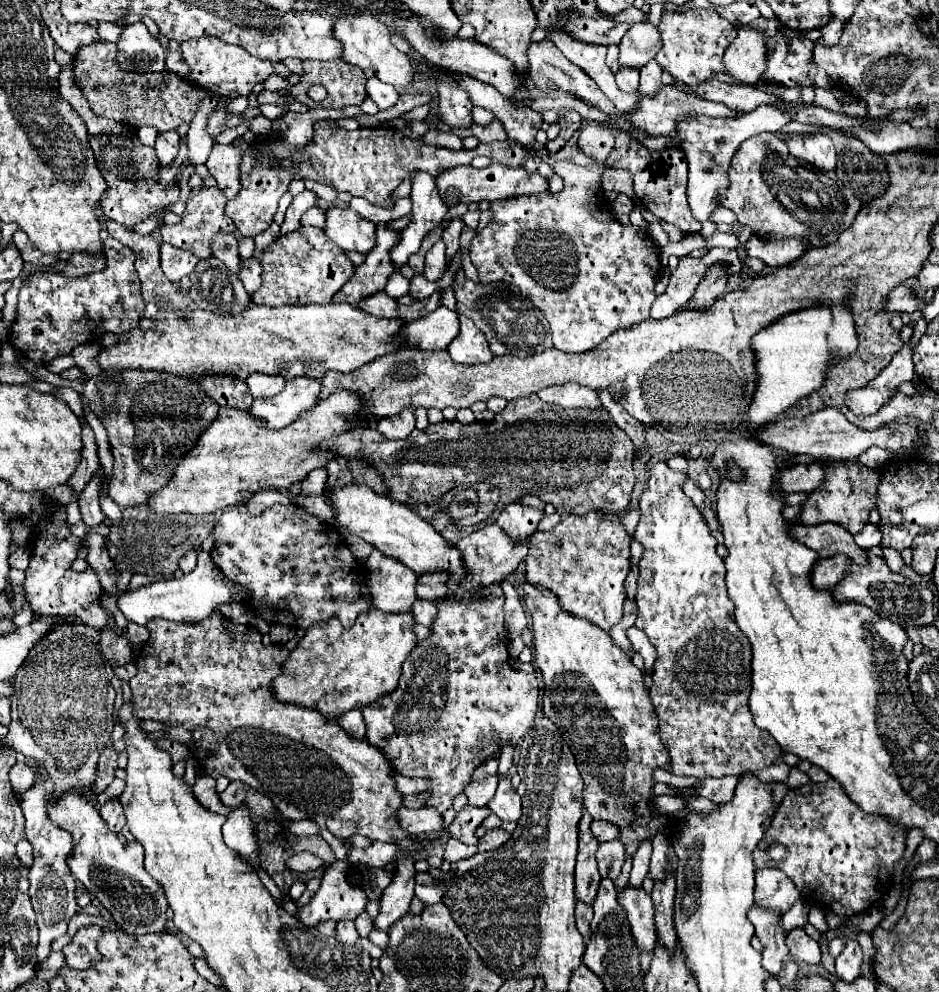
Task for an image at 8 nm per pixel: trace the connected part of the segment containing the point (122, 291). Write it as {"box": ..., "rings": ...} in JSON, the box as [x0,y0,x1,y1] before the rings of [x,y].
{"box":[10,237,144,365],"rings":[[[108,237],[108,267],[100,273],[90,273],[84,277],[64,277],[62,273],[34,273],[30,275],[18,295],[18,317],[10,331],[10,343],[18,349],[18,353],[30,361],[48,365],[52,359],[72,353],[74,347],[100,341],[104,333],[112,331],[116,335],[126,335],[130,329],[134,329],[140,321],[140,315],[144,313],[144,299],[140,293],[140,279],[134,269],[136,253],[122,245],[120,241]]]}

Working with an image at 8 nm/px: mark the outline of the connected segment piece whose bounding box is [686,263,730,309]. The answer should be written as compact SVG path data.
M714 263L704 279L700 281L690 305L686 309L702 309L710 307L712 301L716 301L724 291L726 291L726 281L728 281L728 263Z

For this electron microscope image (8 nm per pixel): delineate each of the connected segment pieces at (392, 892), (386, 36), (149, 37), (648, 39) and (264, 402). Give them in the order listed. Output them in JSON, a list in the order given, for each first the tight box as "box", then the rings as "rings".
[{"box":[374,855,414,933],"rings":[[[410,855],[398,857],[398,867],[392,883],[384,889],[380,901],[380,913],[374,919],[374,929],[388,933],[390,927],[410,911],[410,901],[414,897],[414,859]]]},{"box":[334,13,414,89],"rings":[[[370,13],[364,15],[346,15],[346,17],[338,17],[336,25],[334,25],[334,35],[336,39],[342,41],[344,45],[344,55],[342,59],[346,63],[358,65],[362,69],[374,69],[376,77],[384,83],[394,85],[396,89],[406,89],[406,85],[414,83],[414,67],[410,65],[410,59],[406,53],[400,53],[392,41],[390,41],[390,29],[378,21],[376,17],[372,17]]]},{"box":[116,21,166,71],"rings":[[[140,21],[126,25],[116,59],[126,71],[164,71],[166,67],[164,47]]]},{"box":[620,21,662,67],"rings":[[[650,21],[634,23],[628,33],[620,41],[620,65],[626,67],[644,67],[650,59],[656,57],[656,53],[662,47],[660,31]]]},{"box":[250,377,320,429],"rings":[[[296,377],[286,381],[286,387],[280,395],[268,399],[254,399],[250,413],[258,419],[264,419],[268,427],[282,429],[294,423],[302,411],[312,409],[320,401],[320,379]]]}]

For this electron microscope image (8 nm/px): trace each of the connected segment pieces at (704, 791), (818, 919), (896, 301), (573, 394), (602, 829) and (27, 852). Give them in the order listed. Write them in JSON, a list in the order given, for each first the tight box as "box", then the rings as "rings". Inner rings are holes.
[{"box":[692,777,738,803],"rings":[[[708,777],[708,779],[698,781],[698,785],[694,785],[692,789],[698,795],[702,795],[714,803],[726,803],[732,799],[736,783],[738,783],[738,777],[722,777],[722,779]]]},{"box":[808,907,828,933],"rings":[[[812,907],[812,909],[810,909],[810,913],[808,913],[808,923],[812,923],[820,933],[826,933],[826,931],[828,931],[826,917],[822,915],[822,909],[818,909],[818,907]]]},{"box":[888,287,922,313],"rings":[[[896,287],[896,291],[892,291],[892,295],[888,295],[888,311],[900,311],[900,313],[914,313],[918,311],[922,299],[914,293],[914,289],[910,287]]]},{"box":[536,383,602,411],"rings":[[[564,383],[552,385],[536,393],[546,403],[556,403],[564,409],[586,409],[586,411],[602,411],[602,403],[598,393],[580,383]]]},{"box":[592,821,620,843],"rings":[[[592,821],[592,833],[596,835],[596,839],[600,843],[604,841],[614,841],[620,837],[620,827],[614,825],[614,823],[608,823],[608,821]]]},{"box":[16,839,34,867],"rings":[[[22,839],[16,845],[16,855],[18,855],[18,859],[22,861],[24,867],[32,867],[32,861],[34,861],[34,857],[32,857],[32,845],[26,839]]]}]

